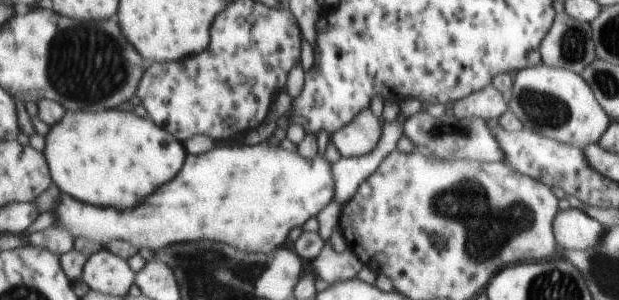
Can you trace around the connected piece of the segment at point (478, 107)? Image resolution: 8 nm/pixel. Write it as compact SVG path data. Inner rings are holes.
M490 84L488 87L482 88L481 91L473 92L465 99L453 103L452 116L458 120L466 120L466 118L472 118L472 116L487 120L498 118L506 109L507 105L502 100L502 94L496 88L492 88Z

